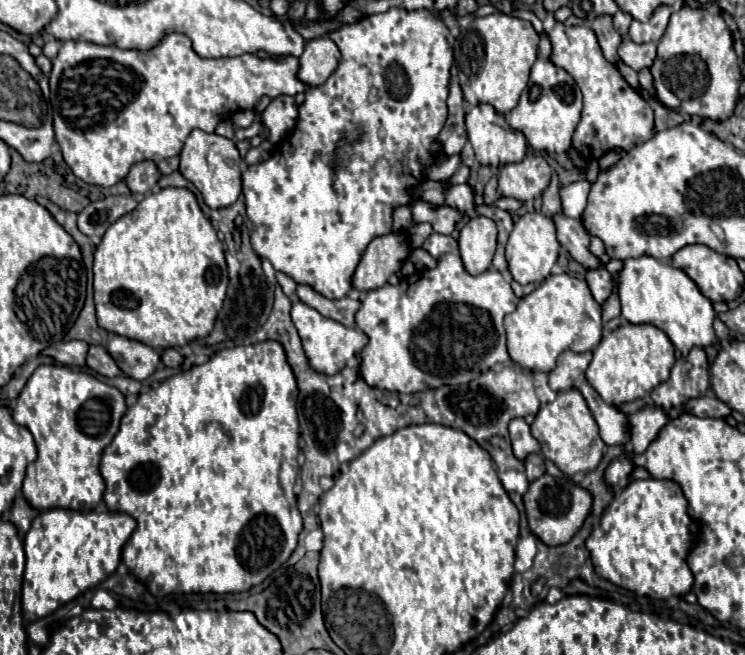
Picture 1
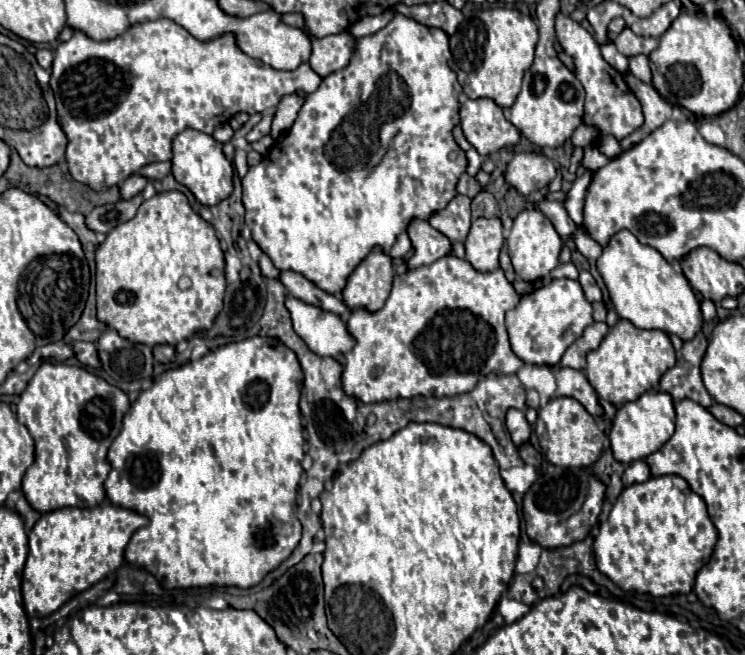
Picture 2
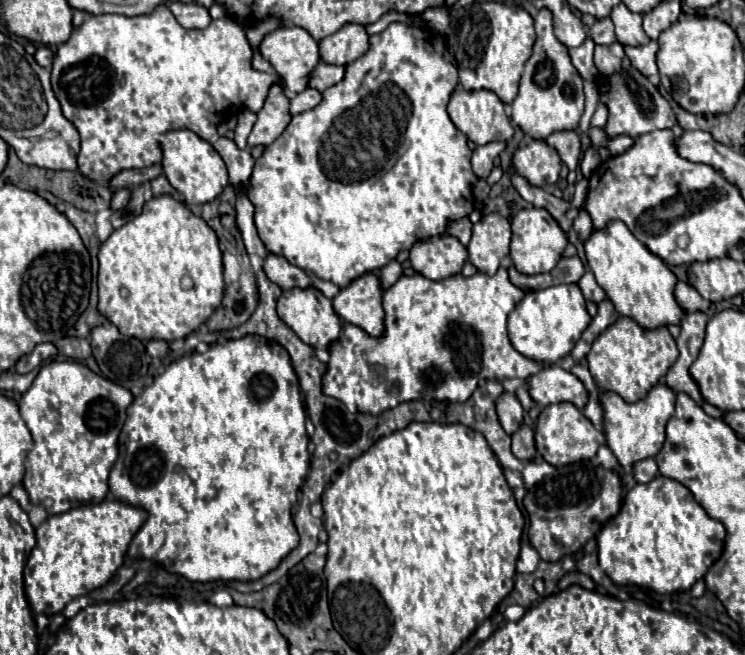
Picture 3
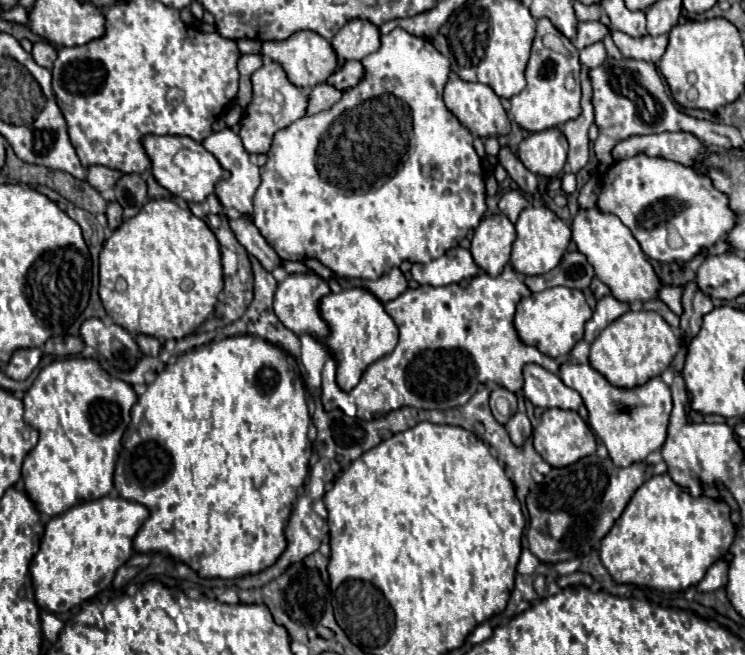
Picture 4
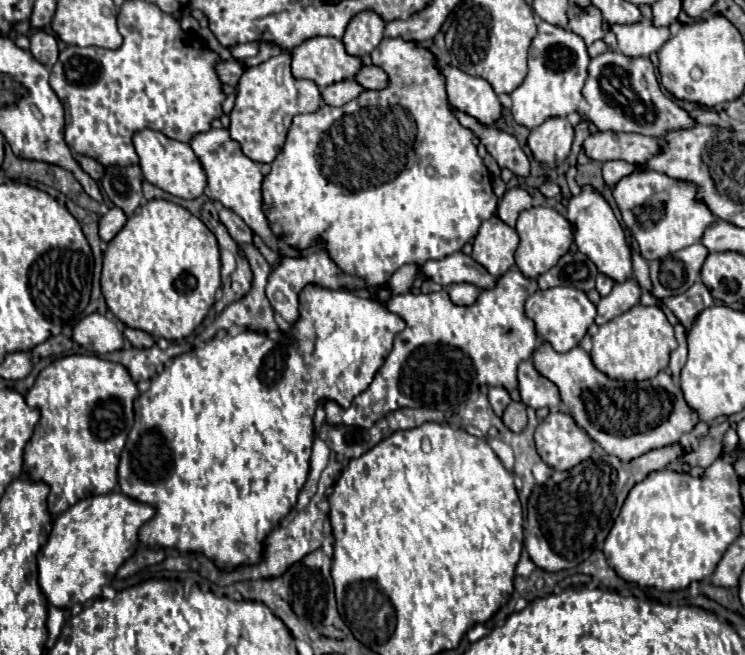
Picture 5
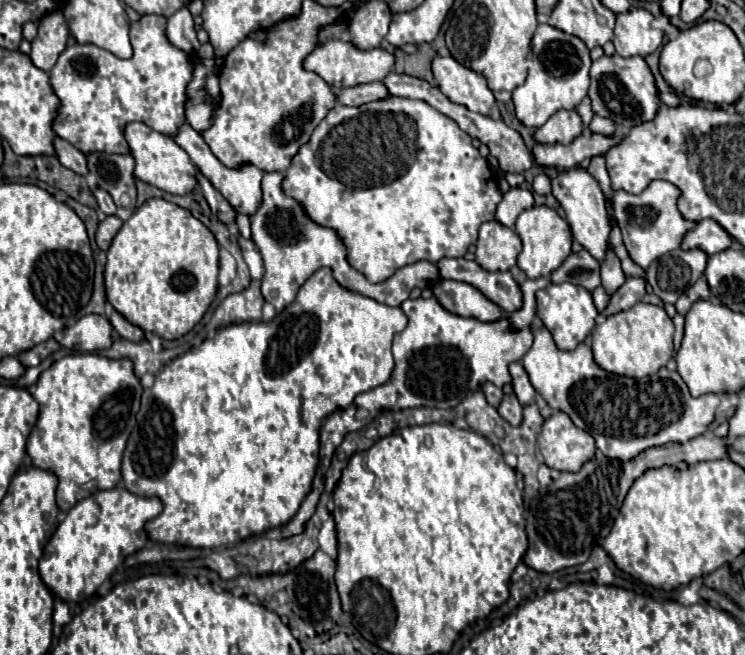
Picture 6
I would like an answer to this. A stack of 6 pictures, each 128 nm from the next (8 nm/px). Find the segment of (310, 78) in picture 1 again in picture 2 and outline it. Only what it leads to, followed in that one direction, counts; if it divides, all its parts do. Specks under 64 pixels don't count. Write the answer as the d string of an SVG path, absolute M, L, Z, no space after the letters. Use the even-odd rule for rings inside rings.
M340 32L324 38L312 38L312 54L310 54L310 68L326 78L332 72L342 70L348 60L352 58L354 36L350 32Z

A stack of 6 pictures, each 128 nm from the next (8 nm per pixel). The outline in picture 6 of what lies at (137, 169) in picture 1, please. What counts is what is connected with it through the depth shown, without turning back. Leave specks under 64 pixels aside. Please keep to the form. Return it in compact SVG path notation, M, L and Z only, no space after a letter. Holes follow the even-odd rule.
M106 216L106 220L100 222L98 230L96 230L96 244L100 246L100 250L106 250L110 246L110 242L114 240L116 232L120 230L122 226L122 220L118 216Z

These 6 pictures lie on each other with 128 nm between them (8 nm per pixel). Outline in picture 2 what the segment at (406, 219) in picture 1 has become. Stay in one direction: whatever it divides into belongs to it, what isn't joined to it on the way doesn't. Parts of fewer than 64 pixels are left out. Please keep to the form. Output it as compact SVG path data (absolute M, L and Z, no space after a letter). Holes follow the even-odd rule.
M410 220L406 232L414 244L414 256L408 260L408 270L428 266L440 256L450 254L450 240L438 230L434 230L426 220Z

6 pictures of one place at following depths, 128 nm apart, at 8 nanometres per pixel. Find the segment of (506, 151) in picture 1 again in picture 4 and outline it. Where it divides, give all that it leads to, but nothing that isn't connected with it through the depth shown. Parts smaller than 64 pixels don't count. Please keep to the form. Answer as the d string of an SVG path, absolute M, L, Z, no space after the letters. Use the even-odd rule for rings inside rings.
M450 78L446 88L444 88L444 104L446 108L476 136L480 138L488 138L488 136L506 136L510 132L510 120L506 116L506 110L500 102L500 98L492 92L492 88L488 88L486 84L480 82L464 82L460 78Z

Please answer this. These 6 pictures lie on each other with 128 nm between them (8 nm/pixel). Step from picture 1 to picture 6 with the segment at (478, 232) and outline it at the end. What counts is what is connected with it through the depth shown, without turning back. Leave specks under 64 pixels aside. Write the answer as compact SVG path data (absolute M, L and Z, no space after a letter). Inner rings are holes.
M492 220L480 226L476 242L476 262L488 272L504 272L516 264L522 242L512 228Z

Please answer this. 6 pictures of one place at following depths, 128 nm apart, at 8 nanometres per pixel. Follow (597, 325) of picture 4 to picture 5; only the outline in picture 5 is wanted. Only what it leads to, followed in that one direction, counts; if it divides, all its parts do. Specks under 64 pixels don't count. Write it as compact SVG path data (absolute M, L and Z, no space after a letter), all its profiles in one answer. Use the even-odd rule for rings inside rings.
M626 280L622 284L616 284L612 288L612 292L608 296L604 296L598 302L598 316L596 316L596 324L606 324L608 320L624 314L626 310L630 310L632 306L636 306L640 302L640 286L636 280Z

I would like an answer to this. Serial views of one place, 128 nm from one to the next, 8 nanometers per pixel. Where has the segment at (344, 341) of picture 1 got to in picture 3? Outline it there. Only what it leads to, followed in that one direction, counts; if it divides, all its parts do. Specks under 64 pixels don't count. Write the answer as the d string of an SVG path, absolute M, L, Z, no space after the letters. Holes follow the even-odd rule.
M292 288L292 290L286 290L278 300L278 312L280 312L280 318L298 334L298 338L304 340L306 344L314 346L314 348L328 350L330 344L340 338L342 320L334 312L332 302L316 288L306 288L306 290Z

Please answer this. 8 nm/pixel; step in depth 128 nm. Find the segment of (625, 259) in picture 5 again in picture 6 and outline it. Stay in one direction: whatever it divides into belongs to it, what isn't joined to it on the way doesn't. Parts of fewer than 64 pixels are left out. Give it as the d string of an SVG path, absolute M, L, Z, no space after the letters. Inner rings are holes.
M574 168L574 170L568 170L568 172L560 172L558 178L552 180L552 194L556 196L556 200L560 202L560 206L566 212L566 220L572 228L574 240L578 244L582 244L598 262L602 262L606 258L606 250L610 246L608 238L610 238L612 224L608 220L606 200L600 194L600 186L596 184L596 180L584 168Z

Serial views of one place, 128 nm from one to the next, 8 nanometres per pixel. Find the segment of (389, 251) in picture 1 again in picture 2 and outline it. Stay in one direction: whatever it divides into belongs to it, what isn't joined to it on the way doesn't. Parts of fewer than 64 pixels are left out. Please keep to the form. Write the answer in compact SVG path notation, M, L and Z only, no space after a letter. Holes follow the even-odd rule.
M380 246L360 262L360 266L350 274L342 298L348 308L368 308L376 312L384 306L392 288L394 268L392 258Z

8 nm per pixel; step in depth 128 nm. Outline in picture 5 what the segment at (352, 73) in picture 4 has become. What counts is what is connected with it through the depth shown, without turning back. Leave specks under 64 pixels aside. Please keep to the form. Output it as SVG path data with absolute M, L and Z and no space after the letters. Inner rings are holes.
M364 58L362 68L354 76L354 82L358 82L360 86L364 86L368 90L380 90L380 88L384 88L388 84L388 76L384 74L382 68L376 68L370 62L370 58Z

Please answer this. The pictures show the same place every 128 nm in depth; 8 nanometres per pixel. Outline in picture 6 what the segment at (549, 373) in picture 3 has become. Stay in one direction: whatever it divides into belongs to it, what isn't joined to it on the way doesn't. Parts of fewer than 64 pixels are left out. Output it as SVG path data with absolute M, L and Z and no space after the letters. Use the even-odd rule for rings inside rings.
M514 362L510 364L510 374L512 374L512 386L514 386L514 394L518 396L520 404L522 406L528 406L528 404L534 404L538 394L534 390L534 386L530 384L530 378L528 378L528 372L524 370L522 362Z

